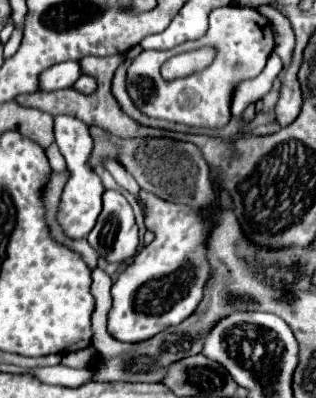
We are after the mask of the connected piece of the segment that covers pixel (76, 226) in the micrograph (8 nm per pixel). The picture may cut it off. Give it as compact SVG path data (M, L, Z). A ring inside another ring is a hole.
M72 116L54 118L54 136L60 146L62 156L66 158L68 172L70 172L70 179L66 182L64 192L62 192L58 220L70 238L84 238L96 224L96 218L102 210L102 192L104 192L104 186L102 186L98 174L88 166L88 160L90 160L92 148L94 148L94 138L90 136L90 126Z

